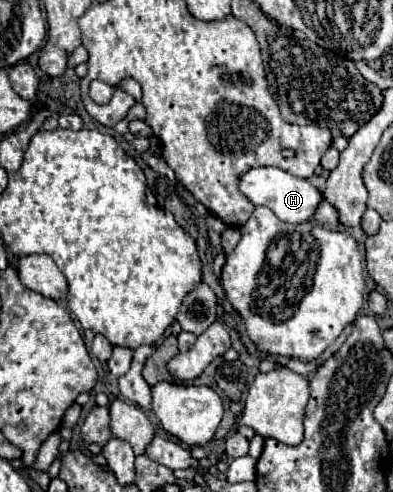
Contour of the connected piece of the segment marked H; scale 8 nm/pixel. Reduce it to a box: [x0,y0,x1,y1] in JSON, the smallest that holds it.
[238,167,322,223]

